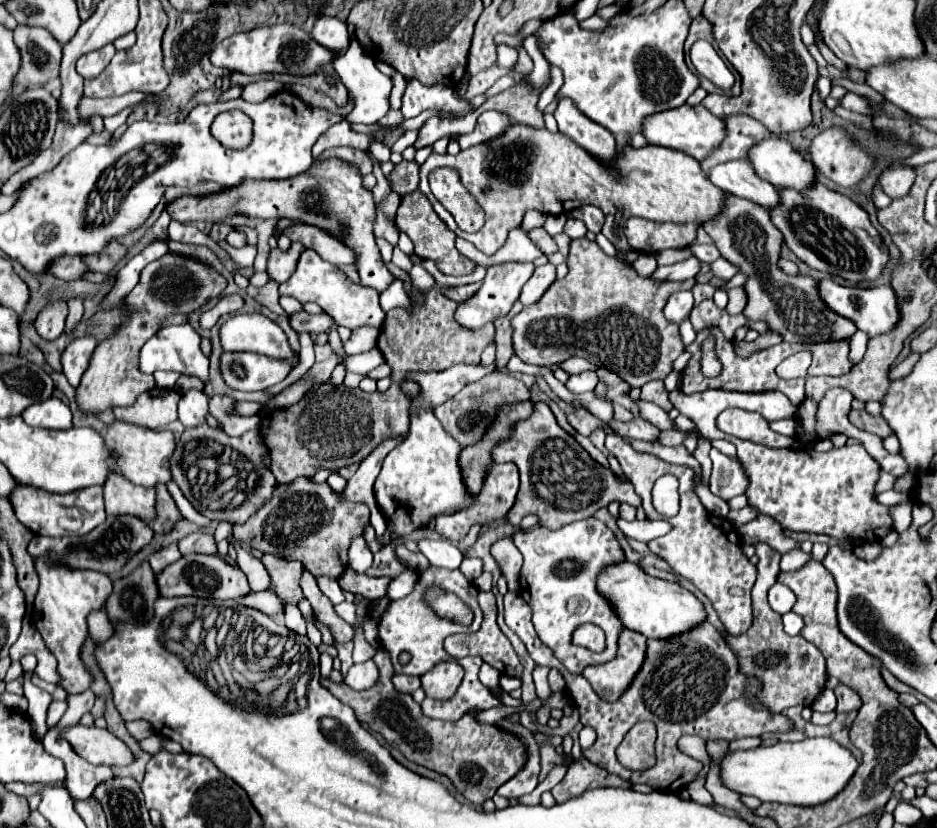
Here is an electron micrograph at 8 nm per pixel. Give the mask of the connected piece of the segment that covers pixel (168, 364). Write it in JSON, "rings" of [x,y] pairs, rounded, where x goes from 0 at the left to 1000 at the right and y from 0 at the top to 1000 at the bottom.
{"rings":[[[199,390],[199,393],[179,393],[171,397],[171,405],[162,405],[158,409],[158,450],[164,448],[188,448],[199,455],[211,455],[213,460],[222,463],[222,431],[213,424],[213,405],[211,400]]]}

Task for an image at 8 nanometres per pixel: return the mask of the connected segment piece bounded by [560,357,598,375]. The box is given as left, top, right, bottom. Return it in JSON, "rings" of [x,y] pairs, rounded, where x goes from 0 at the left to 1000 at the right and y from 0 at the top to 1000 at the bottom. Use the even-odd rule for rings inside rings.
{"rings":[[[613,431],[613,434],[602,436],[598,443],[600,443],[602,448],[606,448],[608,453],[610,453],[610,450],[619,450],[619,448],[636,448],[636,446],[638,446],[634,438],[625,436],[625,434],[619,434],[619,431]]]}

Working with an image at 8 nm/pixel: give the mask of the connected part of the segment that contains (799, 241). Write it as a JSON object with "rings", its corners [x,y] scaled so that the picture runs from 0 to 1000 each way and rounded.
{"rings":[[[871,221],[860,233],[832,231],[832,255],[824,255],[824,269],[854,315],[907,342],[937,337],[948,318],[948,301],[928,269],[926,257],[909,240],[882,228],[877,221]]]}

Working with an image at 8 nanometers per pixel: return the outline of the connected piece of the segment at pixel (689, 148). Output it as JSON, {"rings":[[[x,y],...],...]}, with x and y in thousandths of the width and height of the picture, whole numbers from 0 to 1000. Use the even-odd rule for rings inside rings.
{"rings":[[[728,127],[724,132],[715,132],[715,134],[709,134],[709,136],[700,136],[700,139],[694,139],[689,146],[687,146],[687,158],[689,168],[696,173],[696,175],[707,175],[707,178],[715,178],[715,180],[724,180],[724,182],[730,182],[734,187],[739,187],[741,192],[745,194],[751,194],[760,182],[764,182],[768,178],[768,173],[773,170],[773,146],[771,144],[764,144],[753,129],[749,127]]]}

